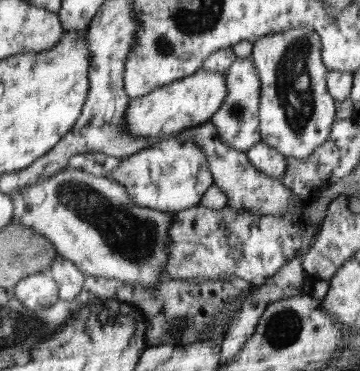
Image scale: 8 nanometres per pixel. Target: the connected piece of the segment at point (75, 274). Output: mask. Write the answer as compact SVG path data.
M58 256L47 271L57 283L59 299L73 301L83 288L84 273L72 262L63 256Z

